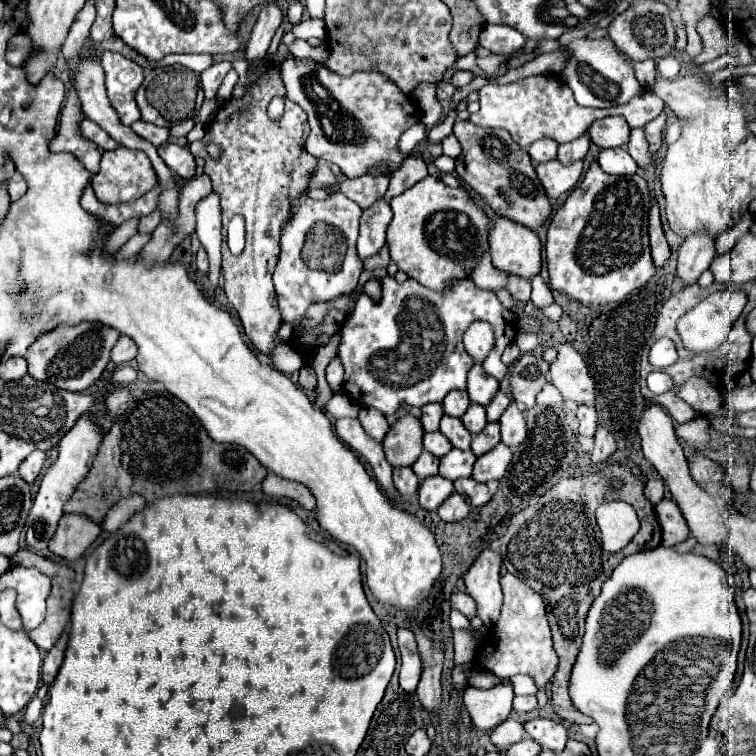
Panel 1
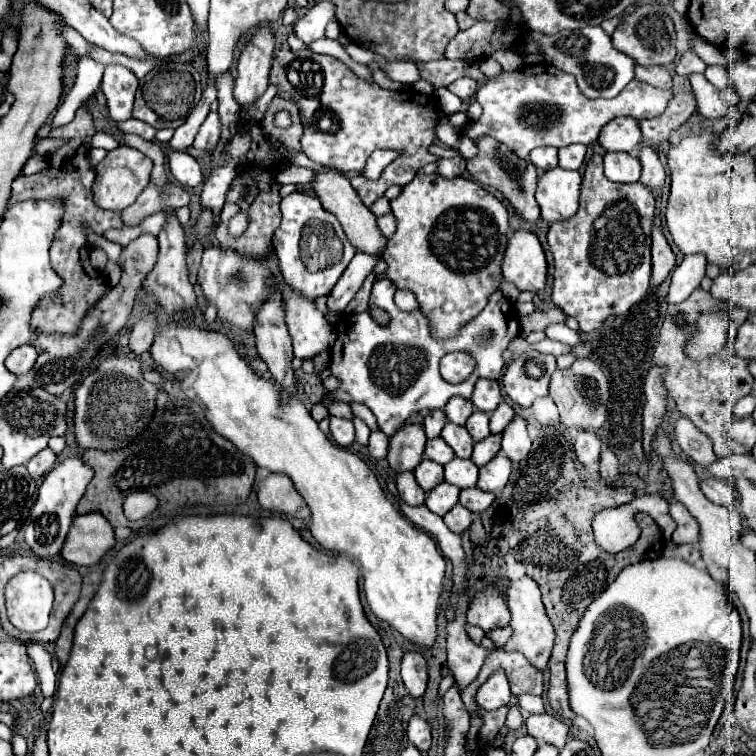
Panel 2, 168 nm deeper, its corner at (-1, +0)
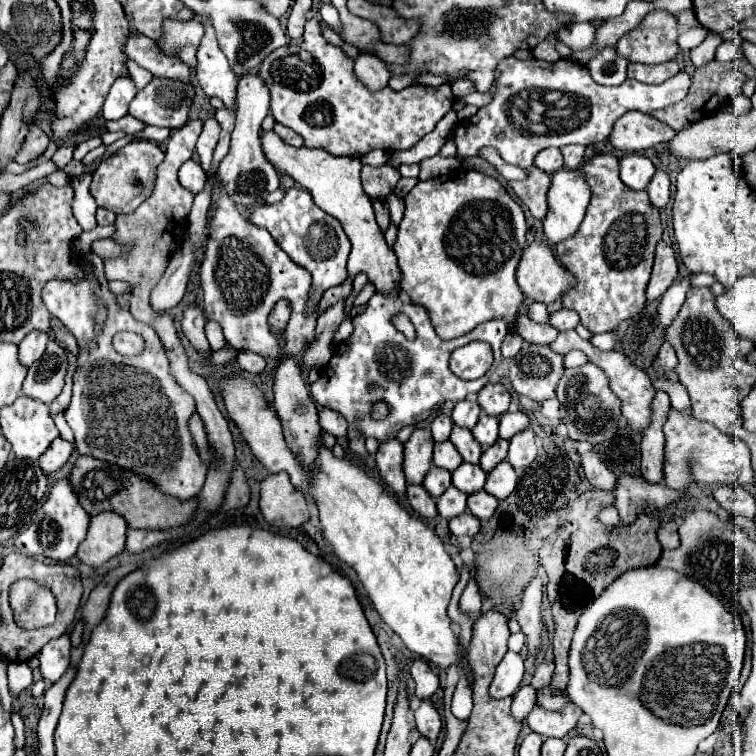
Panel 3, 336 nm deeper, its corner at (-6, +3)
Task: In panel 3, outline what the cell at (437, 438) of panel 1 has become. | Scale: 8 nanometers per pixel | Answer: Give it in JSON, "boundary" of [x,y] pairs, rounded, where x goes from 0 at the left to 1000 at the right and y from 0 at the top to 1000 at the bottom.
{"boundary":[[[575,585],[573,611],[575,611],[575,616],[599,624],[612,608],[610,608],[610,601],[604,598],[604,593],[597,585]]]}

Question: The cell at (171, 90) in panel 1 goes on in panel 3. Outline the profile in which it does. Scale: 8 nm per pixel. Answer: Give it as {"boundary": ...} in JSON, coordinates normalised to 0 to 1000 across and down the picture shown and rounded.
{"boundary":[[[208,101],[181,122],[171,140],[171,151],[187,161],[226,172],[239,169],[250,159],[250,146],[242,111]]]}

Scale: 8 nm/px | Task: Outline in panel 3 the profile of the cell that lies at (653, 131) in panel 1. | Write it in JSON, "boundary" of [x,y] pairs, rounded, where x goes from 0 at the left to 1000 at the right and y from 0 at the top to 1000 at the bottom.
{"boundary":[[[948,79],[938,82],[930,90],[919,93],[919,101],[914,103],[914,116],[911,124],[877,146],[864,148],[861,153],[885,164],[890,172],[901,172],[909,164],[925,161],[933,153],[943,153],[954,146],[954,127],[948,124],[948,114],[951,114],[951,103],[954,95],[959,93],[959,87]]]}

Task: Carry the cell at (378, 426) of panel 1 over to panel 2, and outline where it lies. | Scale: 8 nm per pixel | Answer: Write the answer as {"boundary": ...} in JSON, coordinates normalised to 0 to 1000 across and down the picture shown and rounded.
{"boundary":[[[495,570],[489,575],[489,586],[487,586],[487,597],[495,607],[508,607],[513,599],[513,578],[505,570]]]}

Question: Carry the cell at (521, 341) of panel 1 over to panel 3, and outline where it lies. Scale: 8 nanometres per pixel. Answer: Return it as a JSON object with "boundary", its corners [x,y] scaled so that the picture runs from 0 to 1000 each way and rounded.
{"boundary":[[[687,418],[681,426],[681,439],[702,452],[702,455],[729,455],[737,447],[737,437],[726,429],[708,429],[705,423],[700,423],[697,418]]]}

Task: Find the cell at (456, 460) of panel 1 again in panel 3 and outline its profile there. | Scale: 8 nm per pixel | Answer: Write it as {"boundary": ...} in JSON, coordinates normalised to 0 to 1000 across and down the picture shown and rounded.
{"boundary":[[[610,614],[602,624],[599,624],[599,643],[607,646],[615,653],[626,653],[639,648],[644,627],[639,624],[636,616],[626,616],[626,614]]]}

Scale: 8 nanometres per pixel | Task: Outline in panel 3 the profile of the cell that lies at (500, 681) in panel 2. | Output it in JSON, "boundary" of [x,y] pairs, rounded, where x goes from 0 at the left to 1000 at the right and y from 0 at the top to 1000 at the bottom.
{"boundary":[[[671,862],[655,886],[655,897],[647,907],[647,918],[652,923],[679,921],[692,897],[692,870],[681,862]]]}

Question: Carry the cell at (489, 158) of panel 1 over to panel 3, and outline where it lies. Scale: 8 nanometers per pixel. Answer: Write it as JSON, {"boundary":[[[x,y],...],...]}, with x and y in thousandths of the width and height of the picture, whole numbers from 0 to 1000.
{"boundary":[[[705,220],[697,228],[697,238],[689,241],[671,241],[673,249],[684,257],[684,262],[700,275],[705,288],[718,291],[724,283],[724,251],[729,246],[729,233],[721,230],[716,222]]]}

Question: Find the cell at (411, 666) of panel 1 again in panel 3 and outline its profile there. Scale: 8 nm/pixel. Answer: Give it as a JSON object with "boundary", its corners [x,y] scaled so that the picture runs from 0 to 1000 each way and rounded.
{"boundary":[[[549,873],[544,878],[544,894],[549,899],[549,918],[554,926],[567,923],[581,907],[581,897],[562,873]]]}

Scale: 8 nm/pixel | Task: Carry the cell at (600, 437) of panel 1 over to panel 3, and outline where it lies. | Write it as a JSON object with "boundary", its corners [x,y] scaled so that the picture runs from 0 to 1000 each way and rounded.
{"boundary":[[[819,627],[813,643],[813,669],[824,693],[835,693],[845,677],[872,677],[882,667],[901,659],[901,651],[888,648],[880,638],[858,640],[835,627]]]}

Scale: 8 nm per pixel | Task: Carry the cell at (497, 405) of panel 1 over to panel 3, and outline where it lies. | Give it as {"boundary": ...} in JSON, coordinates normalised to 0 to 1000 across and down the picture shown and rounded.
{"boundary":[[[673,542],[660,550],[660,577],[673,582],[679,574],[694,569],[700,563],[700,553],[687,542]]]}

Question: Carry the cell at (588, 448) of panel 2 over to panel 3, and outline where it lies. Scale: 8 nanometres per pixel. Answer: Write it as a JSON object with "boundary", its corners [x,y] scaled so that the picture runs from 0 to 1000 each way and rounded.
{"boundary":[[[779,595],[769,603],[769,614],[774,622],[776,635],[782,638],[782,643],[787,646],[800,646],[800,648],[811,648],[813,646],[813,635],[816,630],[811,627],[811,622],[792,606],[792,601],[787,595]]]}

